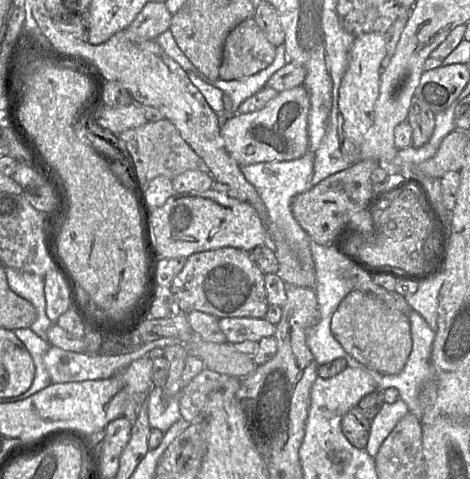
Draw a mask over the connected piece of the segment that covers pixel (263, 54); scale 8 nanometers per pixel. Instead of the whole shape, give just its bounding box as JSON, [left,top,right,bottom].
[219,17,276,80]

